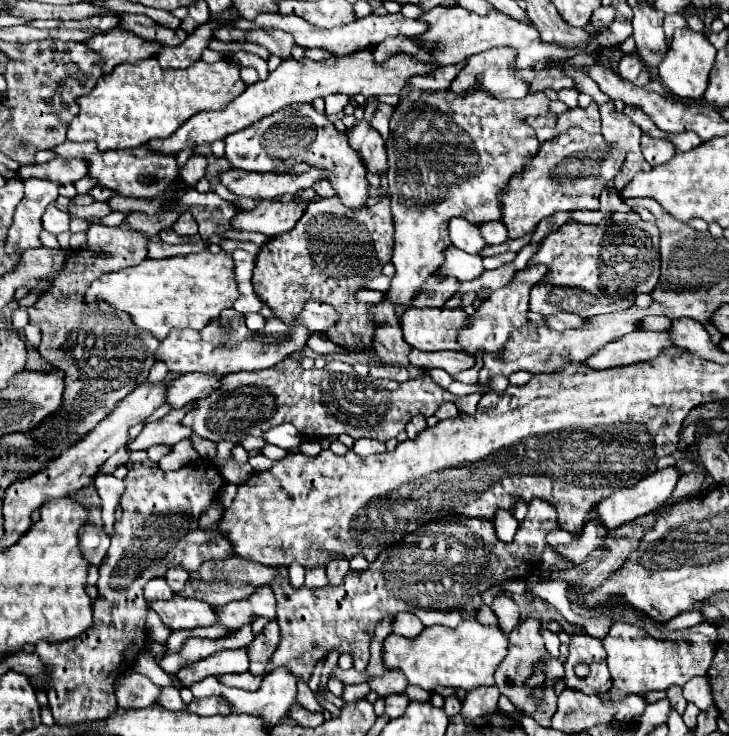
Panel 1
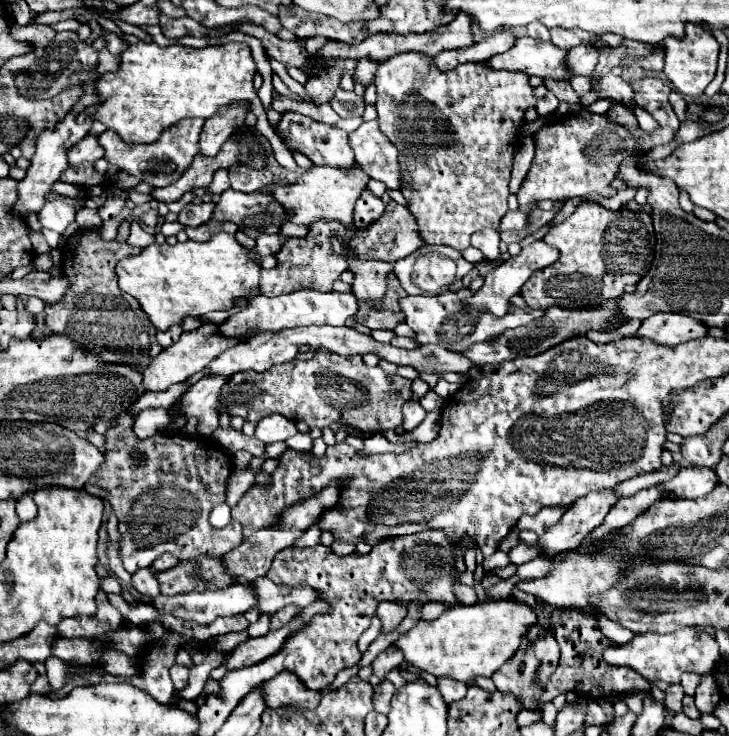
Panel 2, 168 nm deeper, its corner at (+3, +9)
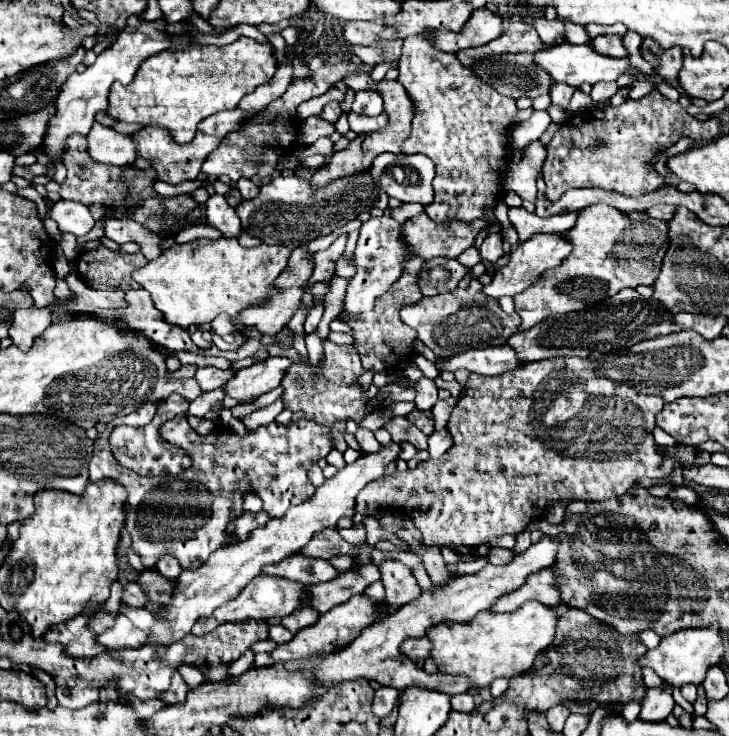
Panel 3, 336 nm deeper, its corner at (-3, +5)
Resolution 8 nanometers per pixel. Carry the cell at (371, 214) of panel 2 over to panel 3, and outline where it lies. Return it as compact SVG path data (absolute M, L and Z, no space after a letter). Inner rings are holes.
M390 215L370 217L366 223L362 223L354 255L356 255L358 271L350 279L346 297L342 301L342 313L338 315L340 319L344 319L344 313L360 315L370 311L374 307L376 297L388 291L390 283L394 283L398 275L402 275L402 261L410 257L410 253L402 247L402 241L400 241L400 223L394 221Z

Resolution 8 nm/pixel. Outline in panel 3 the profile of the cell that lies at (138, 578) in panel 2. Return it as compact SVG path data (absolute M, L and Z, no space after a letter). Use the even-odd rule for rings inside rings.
M136 581L128 583L124 587L122 603L126 603L128 607L144 607L148 603L148 591L140 583L136 583Z

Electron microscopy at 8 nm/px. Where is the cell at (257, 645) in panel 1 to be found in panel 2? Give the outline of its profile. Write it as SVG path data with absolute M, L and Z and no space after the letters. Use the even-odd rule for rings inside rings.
M292 605L276 611L276 615L272 615L270 629L280 629L280 627L284 627L288 621L294 619L294 615L298 615L298 611L300 611L300 609L296 609L296 607L292 607Z

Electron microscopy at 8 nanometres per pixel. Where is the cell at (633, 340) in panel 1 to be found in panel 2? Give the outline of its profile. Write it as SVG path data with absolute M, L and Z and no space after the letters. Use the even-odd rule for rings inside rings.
M656 313L642 321L636 335L652 339L662 345L678 345L690 339L700 339L706 333L708 333L708 327L688 315Z

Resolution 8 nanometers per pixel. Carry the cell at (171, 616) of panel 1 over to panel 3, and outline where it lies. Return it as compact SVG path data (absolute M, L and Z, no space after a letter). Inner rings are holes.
M258 575L258 579L250 581L246 587L244 587L244 593L238 595L238 599L226 603L226 607L220 607L216 609L210 617L200 617L194 627L192 627L192 633L194 635L206 635L208 631L206 629L216 629L218 625L226 623L226 621L244 621L244 619L272 619L272 617L284 617L292 611L298 609L298 591L302 591L304 585L300 583L290 583L286 579L278 579L278 577L272 577L272 575Z

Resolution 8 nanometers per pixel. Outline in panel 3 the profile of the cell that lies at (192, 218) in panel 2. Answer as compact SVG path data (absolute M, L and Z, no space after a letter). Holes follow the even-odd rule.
M210 195L206 201L206 225L218 229L224 237L238 237L240 235L240 219L234 207L228 205L224 195Z

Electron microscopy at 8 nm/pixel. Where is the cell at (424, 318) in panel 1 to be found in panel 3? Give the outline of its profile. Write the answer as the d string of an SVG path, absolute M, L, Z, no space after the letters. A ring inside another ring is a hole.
M474 279L466 289L454 289L442 295L424 297L414 305L404 305L400 309L400 317L418 333L418 339L436 355L450 357L466 353L470 349L504 345L506 339L520 329L520 315L508 315L498 307L496 301L492 305L492 301L494 299L482 295L482 283Z

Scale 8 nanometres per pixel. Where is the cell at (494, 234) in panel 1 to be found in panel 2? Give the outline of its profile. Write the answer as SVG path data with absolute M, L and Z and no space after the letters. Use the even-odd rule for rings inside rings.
M508 211L506 215L504 215L504 219L500 221L500 231L504 231L504 229L510 229L510 231L520 231L520 229L524 229L528 225L528 215L524 215L522 211Z

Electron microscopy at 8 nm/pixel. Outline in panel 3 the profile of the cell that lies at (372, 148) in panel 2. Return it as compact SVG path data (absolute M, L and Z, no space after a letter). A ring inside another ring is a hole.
M426 155L400 157L398 165L382 167L376 173L376 185L390 197L406 201L400 209L392 209L392 217L398 223L404 223L410 217L416 217L424 211L422 205L432 203L432 179L434 163ZM422 203L422 205L420 205Z

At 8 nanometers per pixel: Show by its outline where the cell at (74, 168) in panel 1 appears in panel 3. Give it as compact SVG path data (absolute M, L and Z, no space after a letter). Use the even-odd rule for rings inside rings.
M94 123L86 141L88 141L90 157L98 163L122 167L122 165L132 165L136 159L134 143L130 143L130 137L120 135L100 123Z

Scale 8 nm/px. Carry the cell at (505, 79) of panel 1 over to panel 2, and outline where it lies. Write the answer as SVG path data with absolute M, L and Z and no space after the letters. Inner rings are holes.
M518 37L516 45L502 53L492 57L486 65L494 69L506 69L524 73L528 77L536 75L540 79L554 77L554 79L572 79L572 71L566 63L566 49L558 49L552 43L536 41L530 37Z

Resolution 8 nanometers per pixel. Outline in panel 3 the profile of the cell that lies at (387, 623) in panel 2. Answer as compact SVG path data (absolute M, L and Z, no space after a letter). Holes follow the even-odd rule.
M392 559L382 561L380 575L382 575L384 589L386 589L386 601L392 609L418 599L418 595L422 593L412 571L400 561L392 561Z

